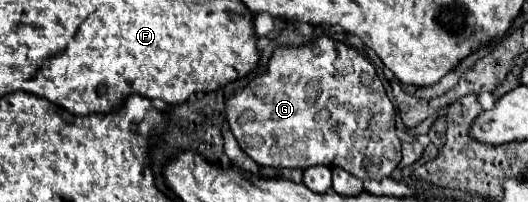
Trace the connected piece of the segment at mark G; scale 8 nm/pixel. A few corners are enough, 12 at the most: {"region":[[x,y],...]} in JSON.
{"region":[[351,46],[277,48],[225,104],[259,166],[401,162],[395,108]]}

